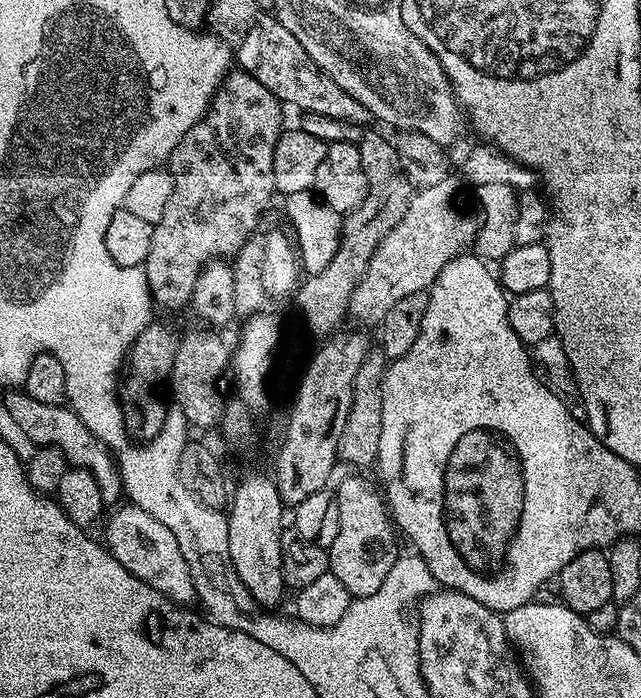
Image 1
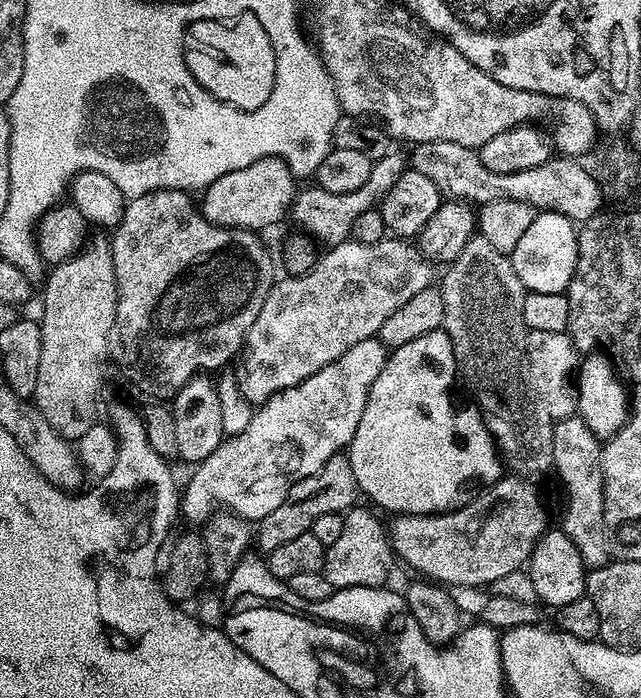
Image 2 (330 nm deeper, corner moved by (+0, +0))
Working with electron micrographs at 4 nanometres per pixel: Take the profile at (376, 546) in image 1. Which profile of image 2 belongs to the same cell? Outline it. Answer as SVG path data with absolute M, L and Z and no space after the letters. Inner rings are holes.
M353 506L347 510L342 535L324 553L323 573L332 583L333 589L358 586L379 588L389 583L388 575L392 572L392 560L394 561L392 542L385 529L384 532L380 529L380 520L375 516L377 513L371 507L368 508Z

